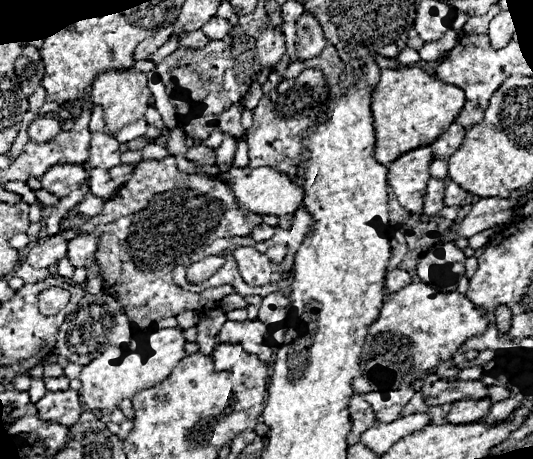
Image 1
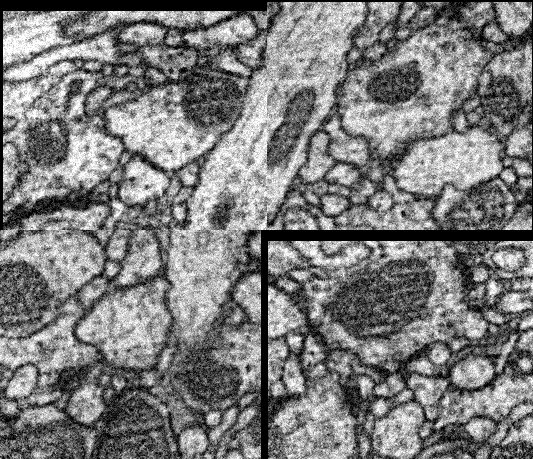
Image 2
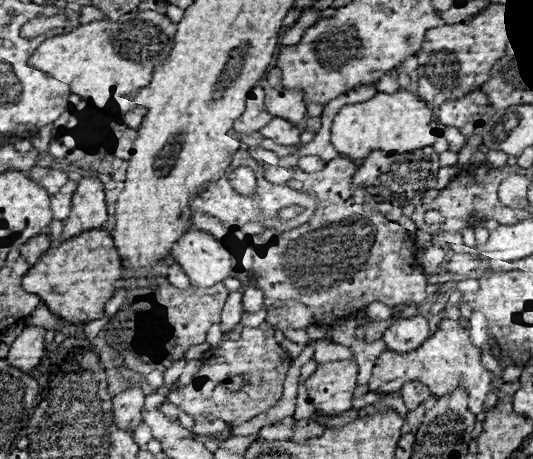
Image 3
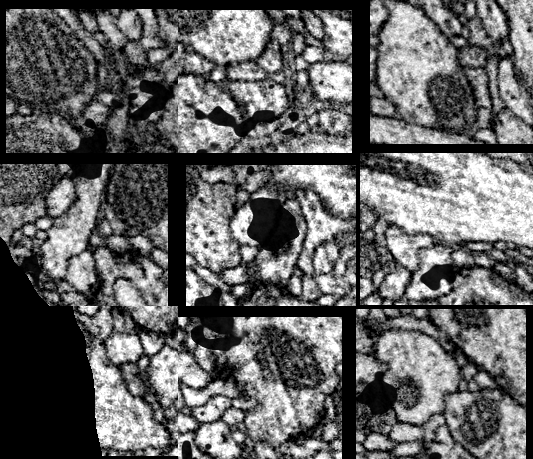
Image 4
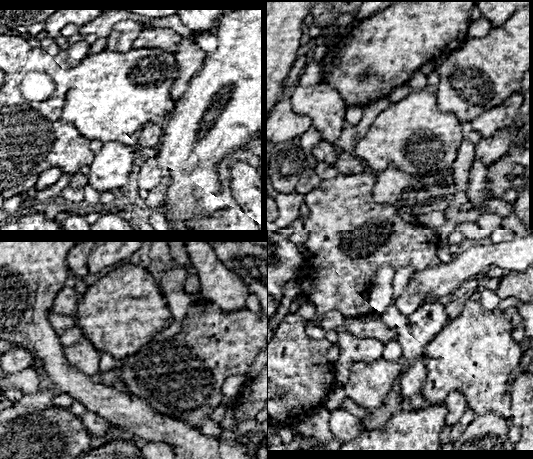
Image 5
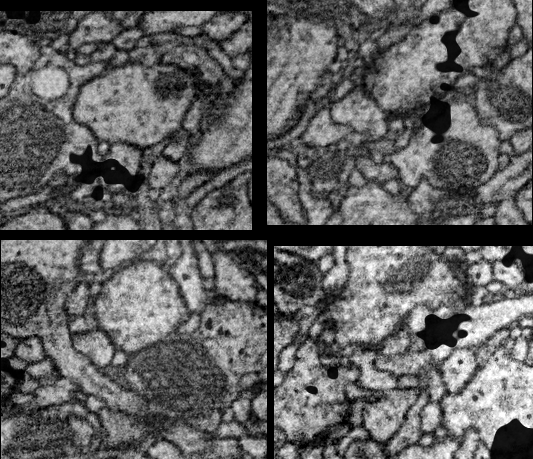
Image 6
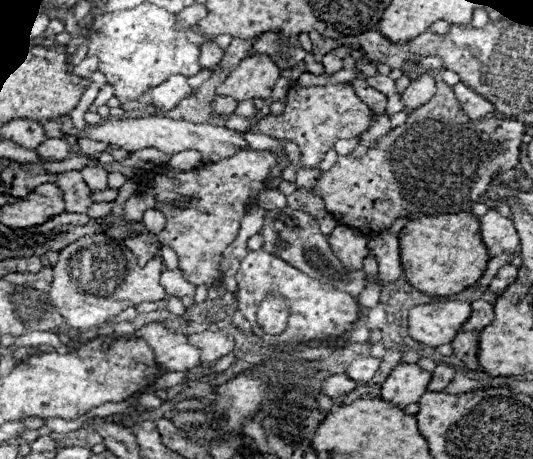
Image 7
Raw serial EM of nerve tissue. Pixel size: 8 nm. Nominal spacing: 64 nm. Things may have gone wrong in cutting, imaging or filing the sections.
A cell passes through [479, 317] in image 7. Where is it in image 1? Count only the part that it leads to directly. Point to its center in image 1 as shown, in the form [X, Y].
[433, 197]

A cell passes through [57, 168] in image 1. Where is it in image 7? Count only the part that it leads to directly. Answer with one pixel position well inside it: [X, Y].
[168, 95]

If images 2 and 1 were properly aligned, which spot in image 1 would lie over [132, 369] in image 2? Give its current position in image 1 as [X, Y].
[397, 69]

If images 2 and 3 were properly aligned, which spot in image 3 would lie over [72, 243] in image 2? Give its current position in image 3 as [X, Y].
[23, 192]

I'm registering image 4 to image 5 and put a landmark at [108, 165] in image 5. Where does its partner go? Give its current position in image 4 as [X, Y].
[333, 79]

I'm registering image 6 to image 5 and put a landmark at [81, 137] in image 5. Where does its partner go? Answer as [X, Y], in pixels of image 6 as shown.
[92, 135]

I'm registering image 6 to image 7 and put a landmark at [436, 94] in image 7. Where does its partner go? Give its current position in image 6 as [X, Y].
[201, 453]

